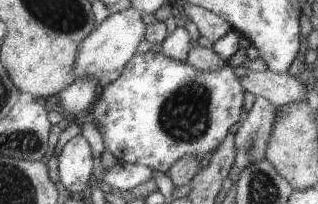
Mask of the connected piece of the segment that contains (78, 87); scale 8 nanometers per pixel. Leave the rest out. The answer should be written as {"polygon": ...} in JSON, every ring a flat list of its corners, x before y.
{"polygon":[[87,77,76,80,59,94,60,107,64,110,64,118,76,116,78,112,88,112,100,94,100,86]]}

